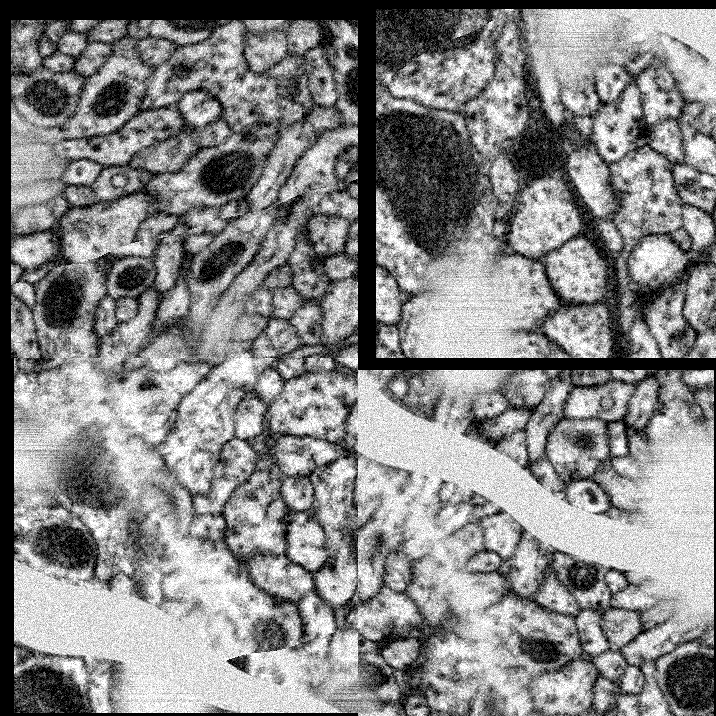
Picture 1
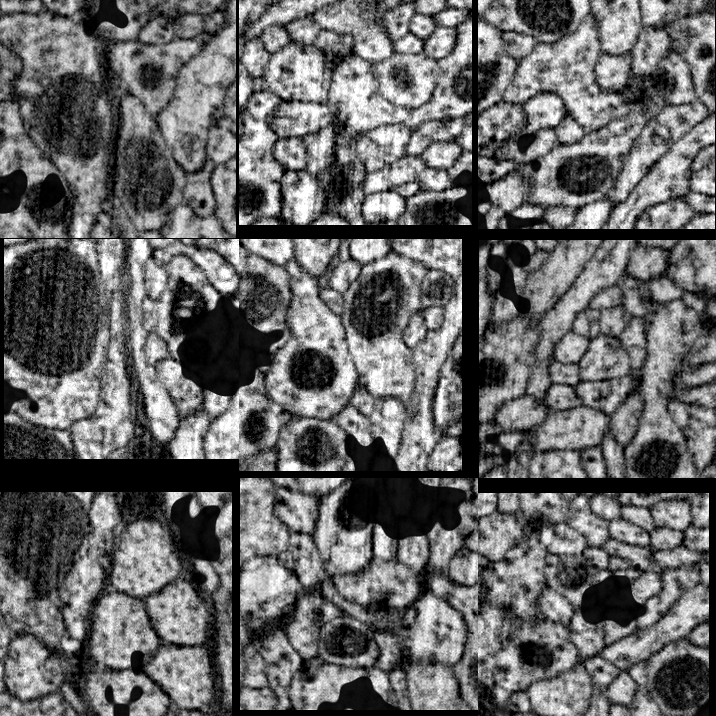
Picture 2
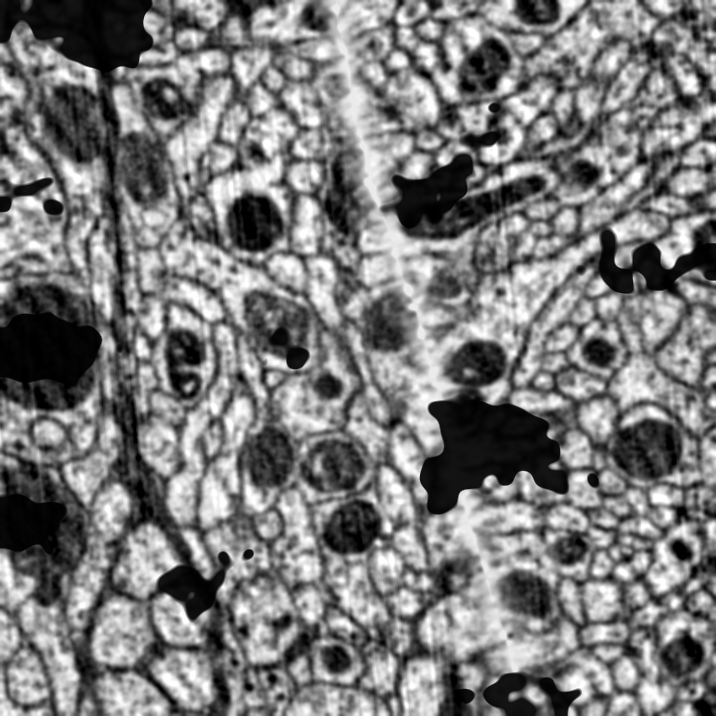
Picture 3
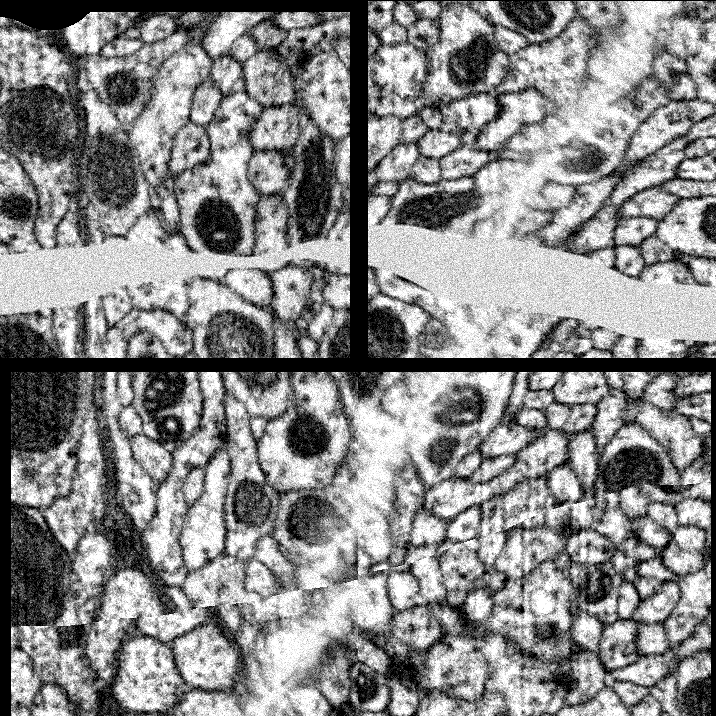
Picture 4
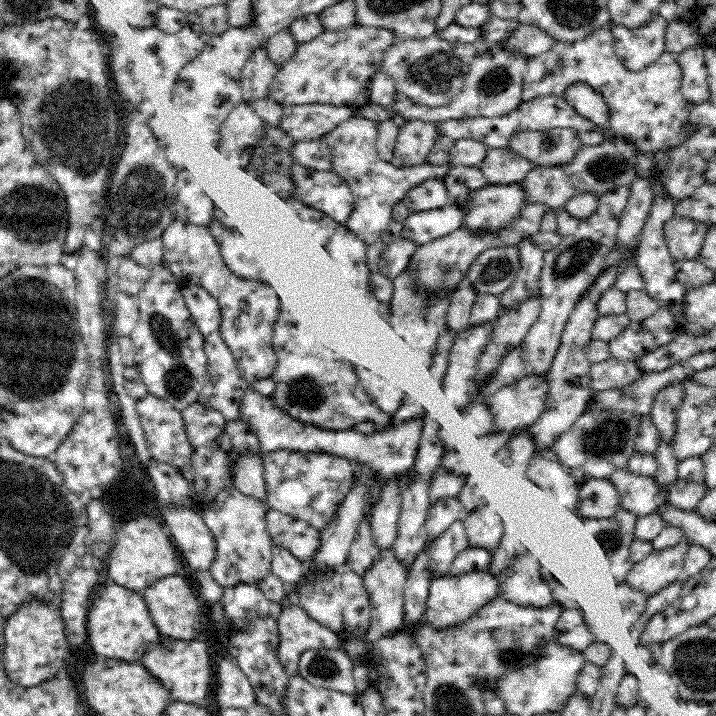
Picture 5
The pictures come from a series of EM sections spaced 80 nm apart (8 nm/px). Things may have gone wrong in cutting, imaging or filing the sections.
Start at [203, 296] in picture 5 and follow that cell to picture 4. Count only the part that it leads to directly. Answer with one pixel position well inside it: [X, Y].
[179, 340]

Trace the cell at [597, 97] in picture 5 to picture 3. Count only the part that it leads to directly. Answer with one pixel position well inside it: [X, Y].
[506, 137]

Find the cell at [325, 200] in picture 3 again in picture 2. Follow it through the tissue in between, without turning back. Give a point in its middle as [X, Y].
[342, 184]

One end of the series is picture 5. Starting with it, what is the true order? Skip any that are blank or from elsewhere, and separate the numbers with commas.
5, 1, 2, 4, 3

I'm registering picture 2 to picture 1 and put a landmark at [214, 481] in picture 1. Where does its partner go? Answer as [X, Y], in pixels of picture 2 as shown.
[207, 155]

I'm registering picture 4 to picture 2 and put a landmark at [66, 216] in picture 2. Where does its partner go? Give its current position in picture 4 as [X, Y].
[37, 216]

